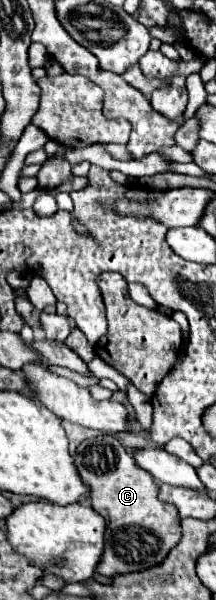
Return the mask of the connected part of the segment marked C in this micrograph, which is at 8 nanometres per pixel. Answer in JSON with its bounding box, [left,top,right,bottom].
[76,435,182,577]

